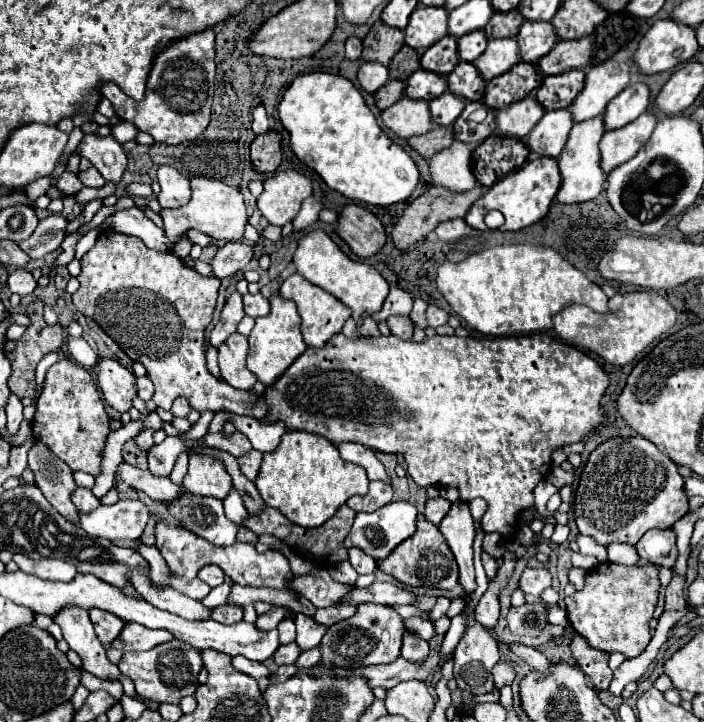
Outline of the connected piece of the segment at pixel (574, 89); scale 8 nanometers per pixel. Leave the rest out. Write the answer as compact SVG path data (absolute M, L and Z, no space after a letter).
M571 69L561 75L543 77L541 87L535 91L535 97L545 109L563 109L573 103L585 85L585 73L581 69Z

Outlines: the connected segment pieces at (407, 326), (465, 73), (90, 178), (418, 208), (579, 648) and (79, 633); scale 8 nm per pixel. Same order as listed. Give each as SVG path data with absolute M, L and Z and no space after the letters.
M389 317L387 325L389 325L391 333L401 339L411 339L411 335L413 335L413 325L411 325L409 317Z
M461 61L451 71L451 75L447 75L447 85L449 85L451 93L465 97L469 101L481 101L485 95L485 87L487 87L485 79L477 71L477 67L467 61Z
M97 169L81 171L79 177L81 177L83 185L87 185L87 187L103 187L103 185L105 185L105 179L101 177L101 173L97 173Z
M477 185L473 191L469 193L449 193L447 189L441 187L429 187L421 197L417 197L403 213L403 217L395 223L393 227L393 241L397 245L397 249L405 251L409 247L413 247L419 239L425 239L425 235L429 231L433 231L437 227L437 223L447 221L447 219L457 219L457 217L465 217L465 213L471 209L473 201L477 201L483 195L483 187Z
M575 635L569 647L571 647L573 657L577 659L581 671L591 677L595 689L607 689L611 683L611 677L613 677L613 671L607 665L609 655L605 651L593 649L581 635Z
M65 607L53 617L53 621L63 629L70 649L79 653L79 657L83 659L83 669L107 681L117 681L121 677L117 665L107 659L105 649L97 638L89 613L85 609Z

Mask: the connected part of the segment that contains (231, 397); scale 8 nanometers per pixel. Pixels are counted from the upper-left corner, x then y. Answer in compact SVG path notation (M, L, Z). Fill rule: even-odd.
M101 231L93 249L81 259L81 273L77 279L81 287L73 293L73 305L85 317L97 321L133 361L145 365L155 385L151 399L157 407L169 411L173 399L183 395L199 413L207 409L225 409L255 419L267 413L263 397L223 385L207 371L205 329L215 311L221 285L217 277L203 277L175 257L173 251L157 253L133 235Z

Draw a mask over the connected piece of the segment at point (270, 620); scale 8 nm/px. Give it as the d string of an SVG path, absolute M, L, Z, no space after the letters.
M277 607L277 609L271 609L269 613L259 615L259 617L257 617L257 621L255 621L255 625L257 625L257 629L261 629L261 631L277 629L279 621L281 621L281 619L285 619L285 617L287 617L287 611L285 611L283 607Z

